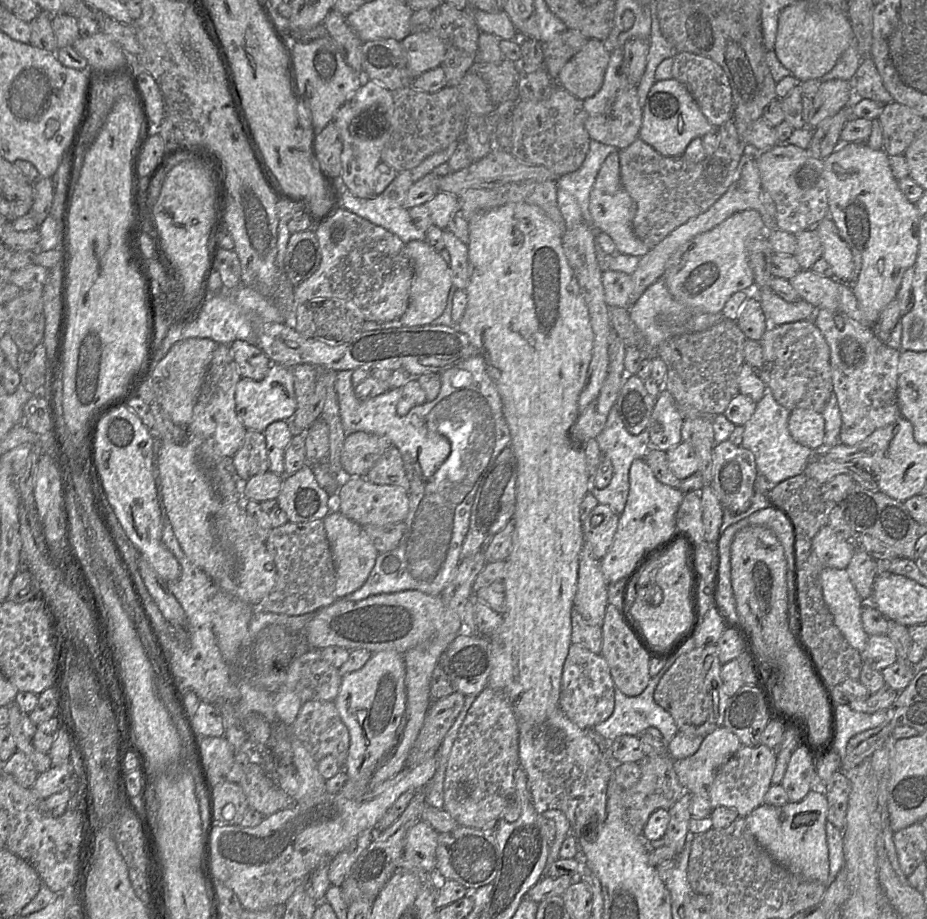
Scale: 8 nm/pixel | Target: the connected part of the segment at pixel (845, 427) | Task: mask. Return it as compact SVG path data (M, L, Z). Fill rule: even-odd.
M840 283L836 309L816 309L812 318L830 349L833 392L841 413L841 444L853 446L871 435L875 430L896 422L902 417L897 398L898 362L903 350L893 349L882 342L873 332L872 326L863 321L858 301L849 284Z

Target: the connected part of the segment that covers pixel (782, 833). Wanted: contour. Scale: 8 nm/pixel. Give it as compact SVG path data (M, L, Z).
M810 790L799 802L782 806L761 804L745 816L748 829L773 859L801 878L825 884L829 876L825 824L828 802L822 792Z

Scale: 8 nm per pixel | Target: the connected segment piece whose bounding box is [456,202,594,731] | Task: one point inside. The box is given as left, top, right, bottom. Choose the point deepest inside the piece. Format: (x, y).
(525, 313)

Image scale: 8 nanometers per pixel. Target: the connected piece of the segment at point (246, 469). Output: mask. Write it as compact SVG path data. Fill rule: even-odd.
M247 430L243 445L233 456L233 464L240 483L268 471L269 459L264 434Z

